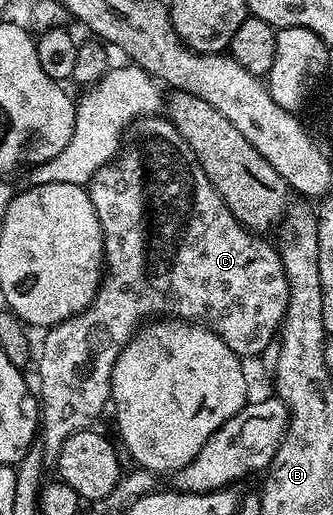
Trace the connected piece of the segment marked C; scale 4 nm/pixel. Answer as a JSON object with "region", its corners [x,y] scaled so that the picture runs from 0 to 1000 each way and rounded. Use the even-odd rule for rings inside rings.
{"region":[[[465,221],[405,233],[375,266],[372,285],[330,317],[315,318],[300,330],[288,330],[288,338],[270,348],[264,371],[276,384],[276,400],[288,400],[288,423],[300,423],[306,460],[312,462],[306,553],[294,557],[288,579],[276,579],[276,586],[249,606],[234,606],[216,617],[162,631],[129,650],[138,654],[126,660],[126,685],[117,691],[111,685],[108,691],[108,707],[114,699],[108,767],[120,779],[120,860],[129,874],[138,876],[141,895],[150,897],[171,895],[180,866],[192,866],[201,850],[231,839],[261,837],[279,825],[270,821],[315,792],[321,798],[324,786],[333,783],[336,711],[348,711],[348,695],[360,695],[360,687],[378,678],[378,670],[390,666],[429,625],[447,623],[453,617],[532,617],[592,625],[637,639],[718,695],[742,695],[739,691],[781,689],[811,666],[817,666],[814,670],[826,666],[865,594],[865,555],[871,550],[853,532],[853,517],[835,495],[832,480],[814,468],[808,474],[799,462],[733,441],[697,416],[697,408],[685,408],[685,400],[661,384],[661,377],[649,377],[637,353],[625,353],[589,299],[565,283],[565,276],[553,276],[553,268],[541,268],[541,260],[523,250],[523,243],[511,239],[508,231]]]}

